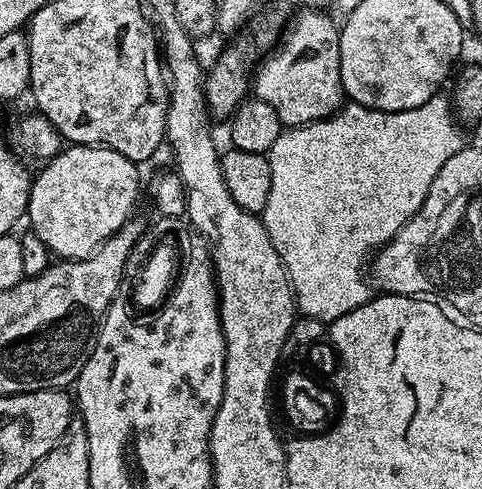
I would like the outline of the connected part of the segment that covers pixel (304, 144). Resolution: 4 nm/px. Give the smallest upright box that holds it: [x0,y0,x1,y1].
[260,94,464,322]

